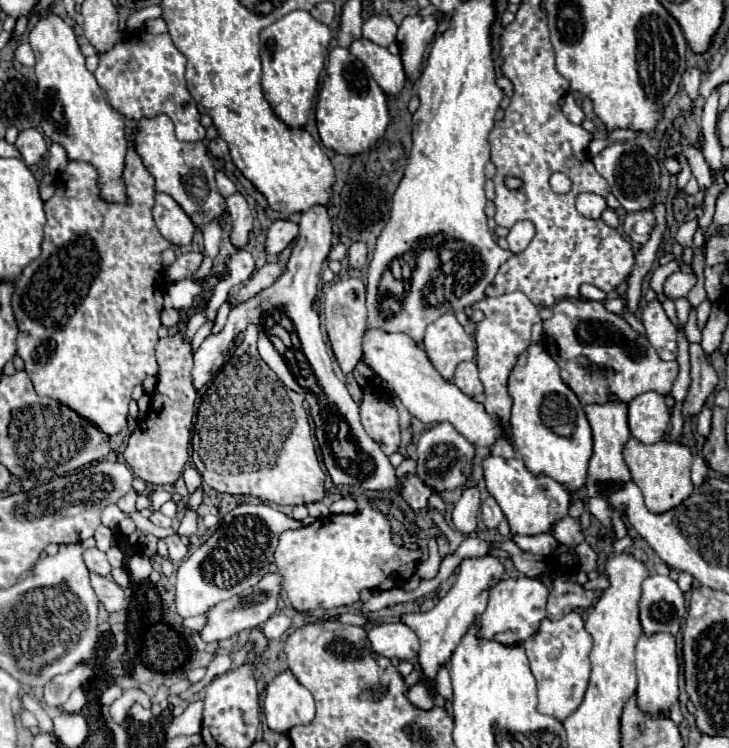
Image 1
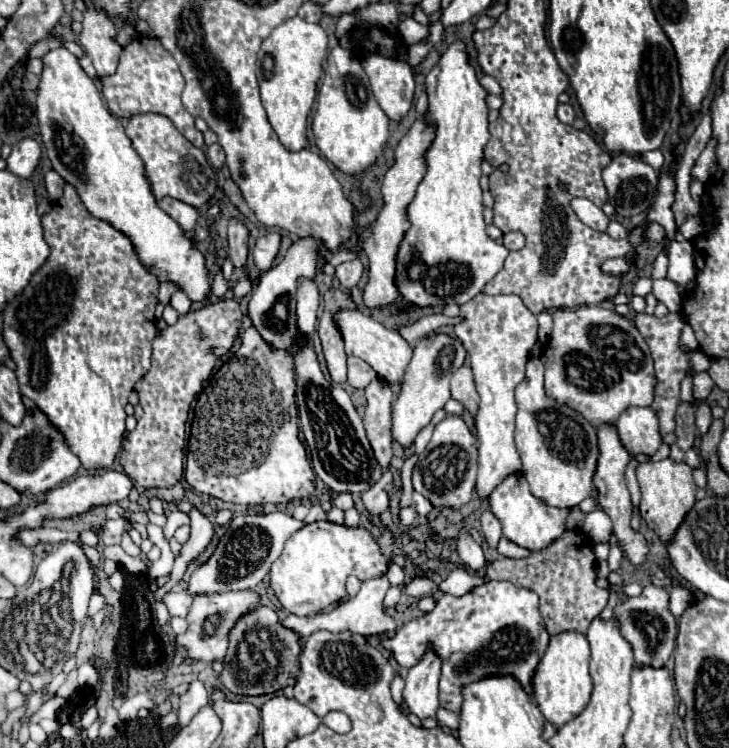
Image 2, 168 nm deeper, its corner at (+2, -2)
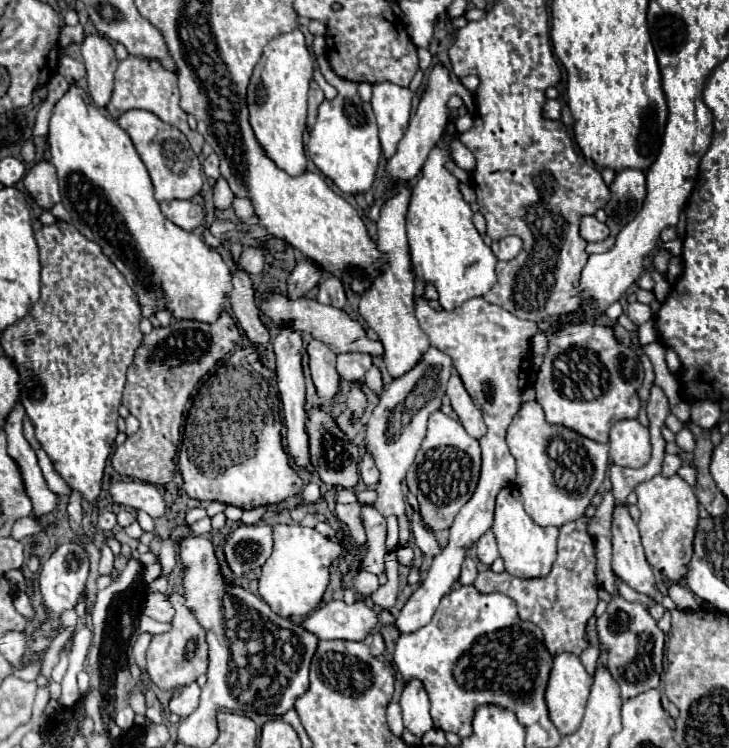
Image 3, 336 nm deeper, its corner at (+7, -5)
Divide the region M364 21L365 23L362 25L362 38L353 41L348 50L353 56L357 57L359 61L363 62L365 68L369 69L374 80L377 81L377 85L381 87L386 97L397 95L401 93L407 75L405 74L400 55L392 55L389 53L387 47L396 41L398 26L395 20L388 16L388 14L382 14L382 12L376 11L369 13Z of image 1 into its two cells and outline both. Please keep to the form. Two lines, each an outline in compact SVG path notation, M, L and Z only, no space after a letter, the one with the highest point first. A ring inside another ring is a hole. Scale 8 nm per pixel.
M374 11L369 13L364 21L362 38L372 41L373 44L380 44L383 48L387 48L392 42L396 41L398 26L388 14Z
M364 38L353 41L348 50L369 69L386 97L401 93L407 75L400 55L392 55L387 48Z

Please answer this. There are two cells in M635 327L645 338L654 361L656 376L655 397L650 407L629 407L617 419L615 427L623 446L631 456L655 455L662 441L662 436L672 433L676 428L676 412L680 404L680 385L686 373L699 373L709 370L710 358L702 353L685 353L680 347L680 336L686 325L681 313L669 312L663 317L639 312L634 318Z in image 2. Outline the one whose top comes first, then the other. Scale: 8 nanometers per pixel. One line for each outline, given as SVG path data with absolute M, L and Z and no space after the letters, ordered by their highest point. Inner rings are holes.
M639 312L634 318L635 327L645 338L654 361L656 376L655 397L651 409L659 416L659 432L662 436L672 433L676 428L676 412L680 404L680 385L686 373L699 373L709 370L710 358L702 353L685 353L680 347L680 336L686 325L681 313L669 312L663 317Z
M629 407L615 424L623 446L631 456L655 455L662 441L659 416L650 407Z

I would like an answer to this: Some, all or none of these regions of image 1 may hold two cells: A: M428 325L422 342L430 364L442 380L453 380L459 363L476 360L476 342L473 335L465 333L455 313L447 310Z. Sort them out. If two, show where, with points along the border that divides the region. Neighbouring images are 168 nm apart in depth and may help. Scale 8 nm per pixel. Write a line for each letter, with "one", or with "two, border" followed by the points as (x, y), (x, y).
A: one

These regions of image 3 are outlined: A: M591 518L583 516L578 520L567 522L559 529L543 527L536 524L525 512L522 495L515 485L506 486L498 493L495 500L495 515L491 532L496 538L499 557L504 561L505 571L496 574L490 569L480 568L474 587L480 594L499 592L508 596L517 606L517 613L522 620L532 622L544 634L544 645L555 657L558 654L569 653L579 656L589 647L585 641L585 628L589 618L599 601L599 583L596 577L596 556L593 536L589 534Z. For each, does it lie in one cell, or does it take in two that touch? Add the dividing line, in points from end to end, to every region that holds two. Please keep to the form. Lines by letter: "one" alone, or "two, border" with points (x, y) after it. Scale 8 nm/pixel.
A: two, border (559, 529), (556, 539), (556, 557), (545, 576), (520, 578), (504, 571)

